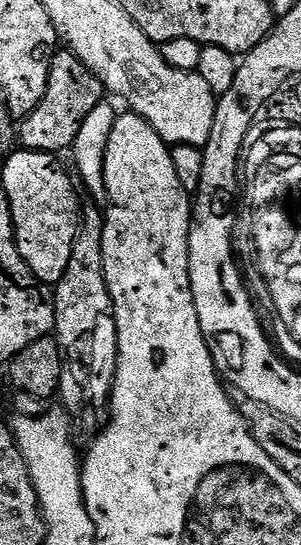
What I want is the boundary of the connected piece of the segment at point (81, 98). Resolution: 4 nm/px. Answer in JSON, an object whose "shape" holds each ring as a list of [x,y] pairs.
{"shape":[[[58,50],[49,67],[47,93],[43,93],[43,101],[39,101],[39,105],[31,114],[20,120],[20,146],[26,151],[68,152],[87,113],[91,113],[95,105],[102,103],[105,94],[105,86],[99,81],[94,71],[87,69],[87,65],[83,65],[72,51]]]}

